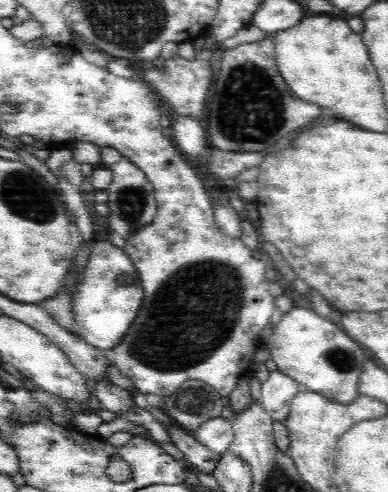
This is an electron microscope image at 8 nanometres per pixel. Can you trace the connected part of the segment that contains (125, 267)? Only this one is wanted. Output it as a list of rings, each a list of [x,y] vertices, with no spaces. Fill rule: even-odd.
[[[109,240],[92,241],[90,247],[91,253],[81,280],[73,285],[74,328],[76,335],[88,344],[109,351],[124,338],[138,316],[143,306],[143,285],[140,284],[135,264],[123,248],[112,245]],[[121,273],[132,274],[134,282],[127,287],[119,287],[116,276]]]

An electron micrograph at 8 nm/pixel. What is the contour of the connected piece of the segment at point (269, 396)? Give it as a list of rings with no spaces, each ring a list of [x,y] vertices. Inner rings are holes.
[[[280,371],[270,372],[267,380],[262,386],[262,398],[264,410],[270,412],[274,421],[281,421],[287,418],[291,411],[291,401],[300,393],[307,392],[305,384],[300,384],[294,379],[282,375]]]

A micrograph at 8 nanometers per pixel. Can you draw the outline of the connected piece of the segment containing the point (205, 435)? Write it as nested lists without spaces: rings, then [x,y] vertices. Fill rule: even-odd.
[[[221,416],[206,421],[191,434],[196,441],[206,445],[206,448],[214,450],[216,454],[223,455],[233,442],[233,423]]]

